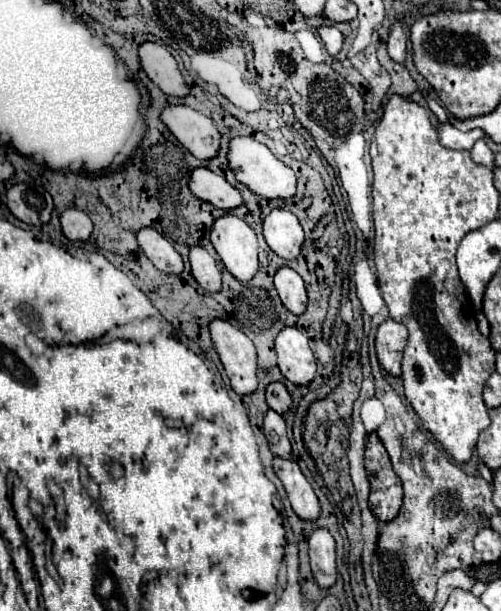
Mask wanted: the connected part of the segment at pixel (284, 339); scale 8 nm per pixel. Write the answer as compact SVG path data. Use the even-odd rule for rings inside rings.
M286 326L276 336L276 356L284 378L300 386L312 382L316 374L316 360L308 346L308 338L300 330Z

